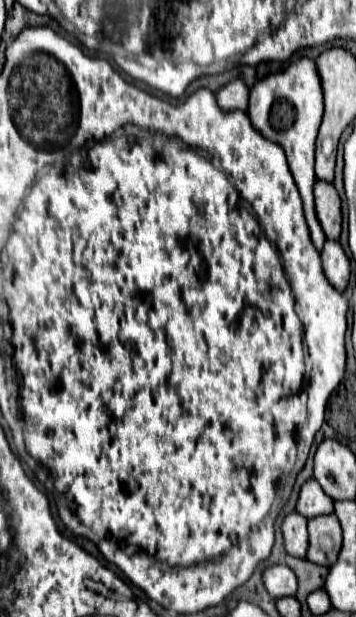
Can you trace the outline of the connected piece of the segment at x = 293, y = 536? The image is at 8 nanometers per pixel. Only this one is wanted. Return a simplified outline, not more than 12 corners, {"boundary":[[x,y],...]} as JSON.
{"boundary":[[293,512],[283,520],[287,554],[305,558],[307,520]]}

